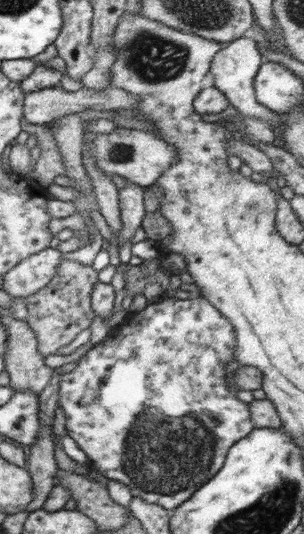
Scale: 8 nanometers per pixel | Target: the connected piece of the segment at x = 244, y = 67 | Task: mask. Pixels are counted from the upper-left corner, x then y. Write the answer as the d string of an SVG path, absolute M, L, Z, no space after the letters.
M238 38L226 43L227 47L220 49L211 61L209 73L212 76L212 85L219 89L224 98L228 101L230 110L241 117L264 120L269 123L269 127L274 131L279 127L280 119L278 114L270 112L266 107L259 105L255 97L254 80L258 75L263 58L260 56L255 42L249 38Z

